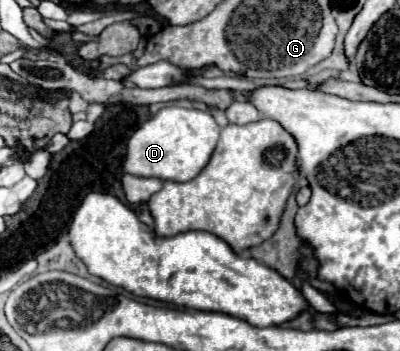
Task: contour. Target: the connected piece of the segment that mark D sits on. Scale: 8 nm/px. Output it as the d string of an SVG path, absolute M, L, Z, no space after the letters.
M162 107L156 115L144 121L126 143L124 157L124 173L134 177L156 177L160 181L190 181L194 179L210 161L216 143L218 143L220 127L208 111L186 109L186 107Z

